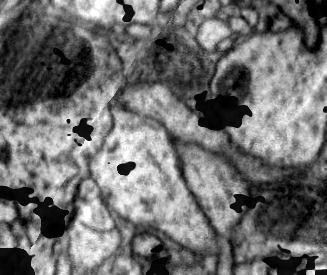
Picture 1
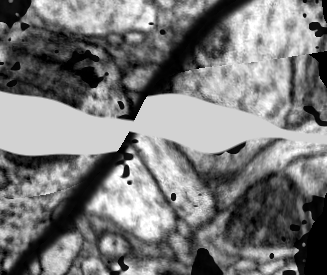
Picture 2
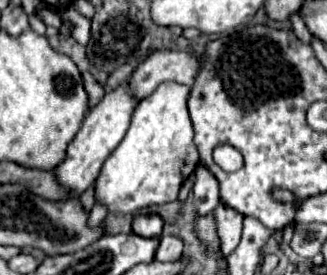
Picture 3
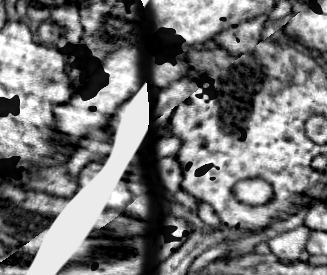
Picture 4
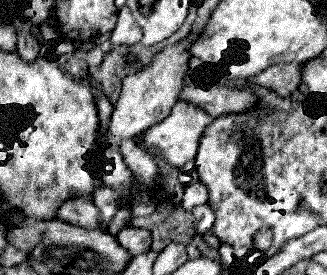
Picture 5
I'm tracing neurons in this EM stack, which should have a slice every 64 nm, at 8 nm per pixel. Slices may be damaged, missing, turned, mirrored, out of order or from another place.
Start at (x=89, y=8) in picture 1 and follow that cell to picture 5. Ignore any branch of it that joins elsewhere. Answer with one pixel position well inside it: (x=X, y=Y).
(x=264, y=21)

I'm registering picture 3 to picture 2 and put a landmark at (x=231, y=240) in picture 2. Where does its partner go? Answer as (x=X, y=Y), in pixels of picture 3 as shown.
(x=36, y=223)

